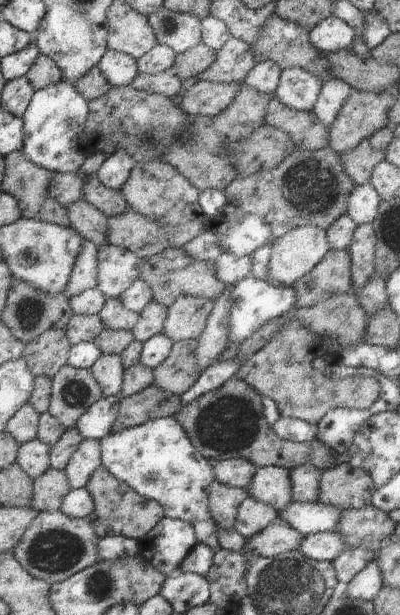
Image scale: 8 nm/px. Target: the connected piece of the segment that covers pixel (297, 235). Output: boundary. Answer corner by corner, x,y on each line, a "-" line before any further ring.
303,225
290,230
282,237
274,238
270,249
268,267
271,278
268,282
283,287
293,286
299,279
310,273
329,252
327,232
311,225

